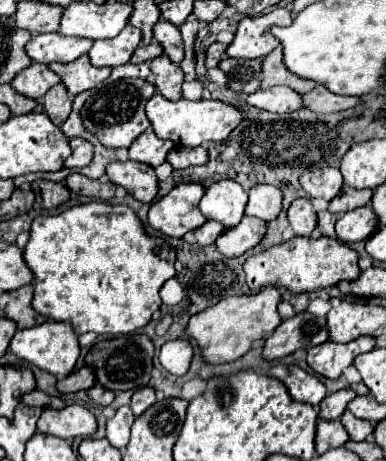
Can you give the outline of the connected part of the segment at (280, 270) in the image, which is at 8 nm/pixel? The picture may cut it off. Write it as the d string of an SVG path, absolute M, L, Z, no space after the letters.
M293 237L287 243L279 243L269 249L253 253L245 261L243 269L247 275L247 285L253 291L267 287L267 285L285 285L293 293L303 293L303 291L317 291L323 287L331 287L331 285L337 285L339 281L345 281L345 279L359 277L361 269L357 265L357 259L359 259L357 251L347 247L339 239Z

